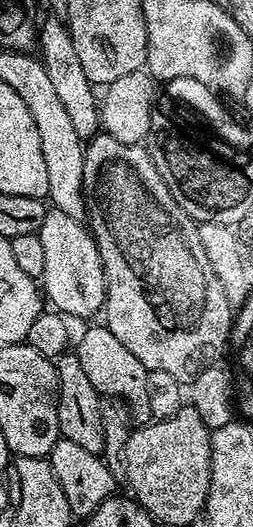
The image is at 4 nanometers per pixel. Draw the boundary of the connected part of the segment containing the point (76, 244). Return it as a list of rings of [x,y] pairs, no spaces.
[[[49,208],[39,231],[42,239],[46,271],[42,278],[42,293],[53,301],[55,308],[69,318],[92,317],[104,308],[104,264],[91,232],[84,221],[70,219],[66,211]]]

